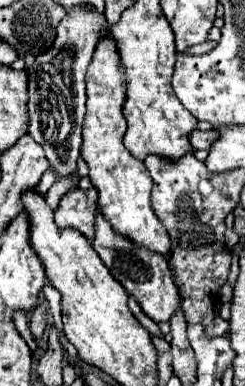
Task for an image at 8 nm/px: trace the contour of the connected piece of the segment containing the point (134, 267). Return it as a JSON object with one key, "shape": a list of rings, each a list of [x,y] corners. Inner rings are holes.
{"shape":[[[98,213],[96,217],[96,237],[92,241],[96,253],[100,255],[100,259],[104,261],[104,265],[110,269],[110,273],[114,275],[116,281],[120,281],[126,289],[128,295],[134,295],[142,307],[142,311],[156,323],[162,321],[170,321],[172,315],[178,311],[180,307],[180,295],[176,291],[176,285],[172,281],[170,269],[168,269],[168,261],[158,255],[152,253],[140,245],[134,245],[130,239],[118,235],[112,231],[110,223],[102,217],[102,213]]]}

